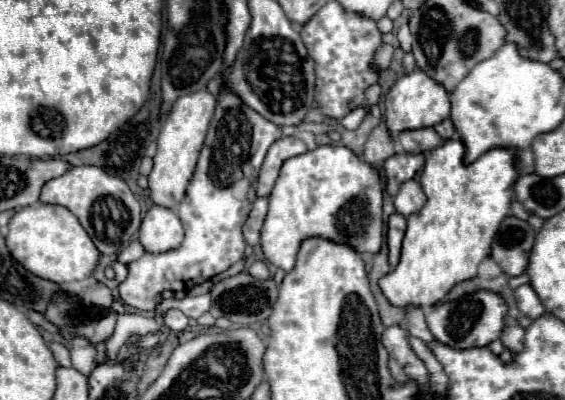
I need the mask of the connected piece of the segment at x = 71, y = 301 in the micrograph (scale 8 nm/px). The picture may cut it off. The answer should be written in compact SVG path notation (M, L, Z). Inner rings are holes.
M95 282L93 286L81 288L81 290L73 292L73 294L67 294L65 288L59 288L59 290L51 296L51 300L49 300L49 304L47 304L43 316L45 316L53 326L57 326L59 334L61 334L65 340L69 340L69 338L73 338L73 336L81 336L81 338L85 338L89 344L97 346L97 344L101 344L101 342L107 342L107 340L113 336L115 322L117 322L117 314L113 312L111 306L113 306L113 294L111 294L111 290L109 290L105 284Z

